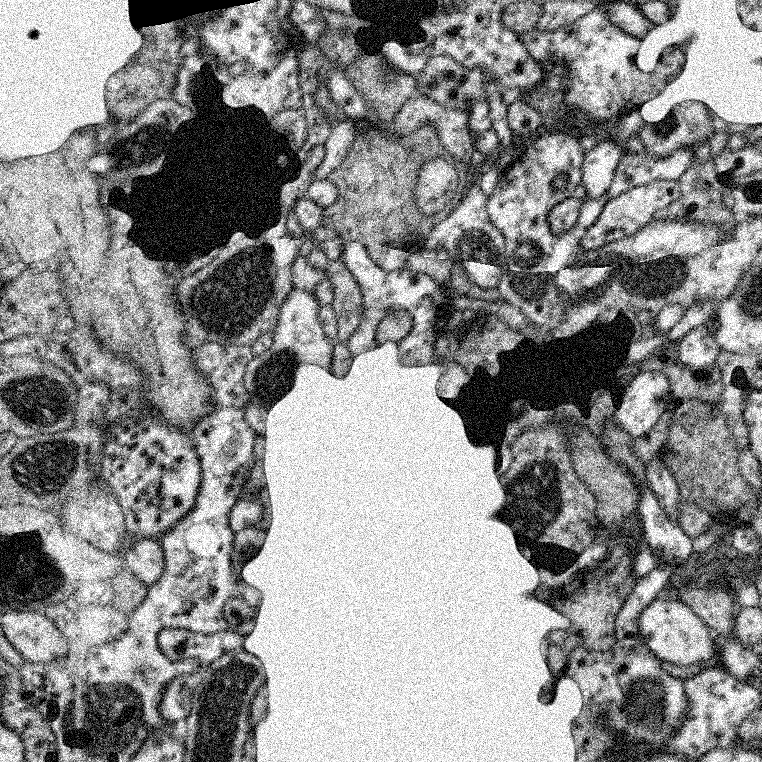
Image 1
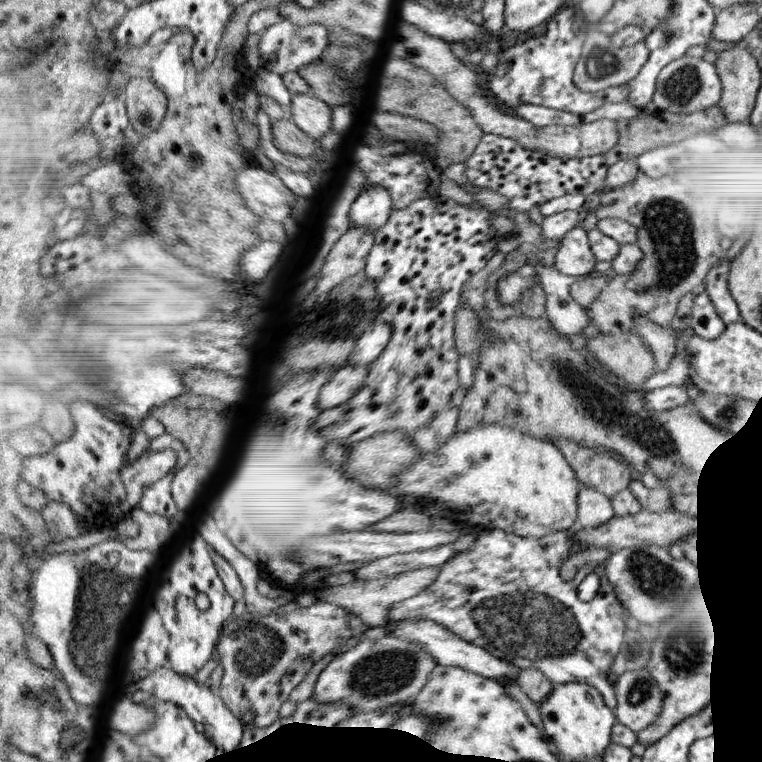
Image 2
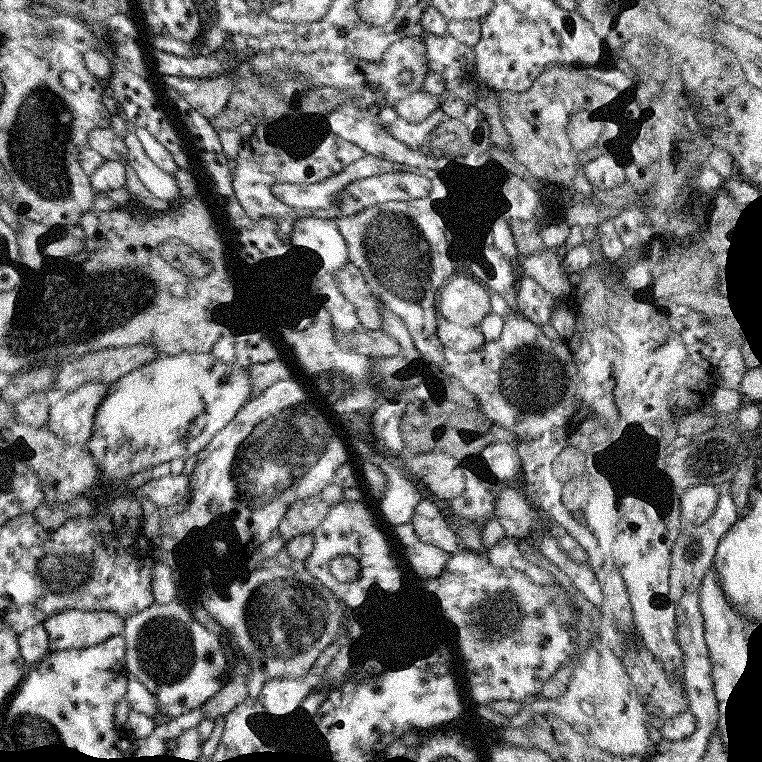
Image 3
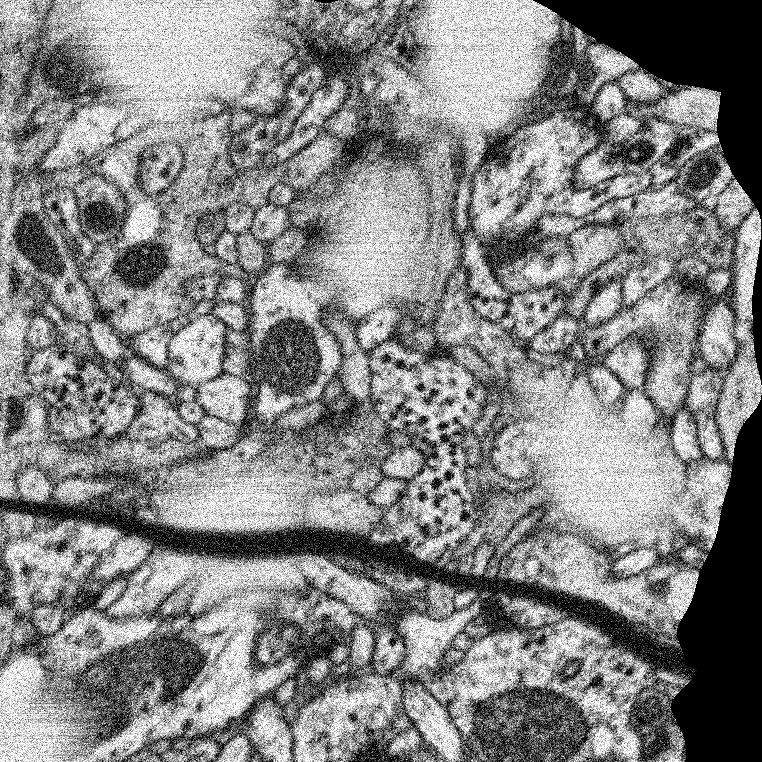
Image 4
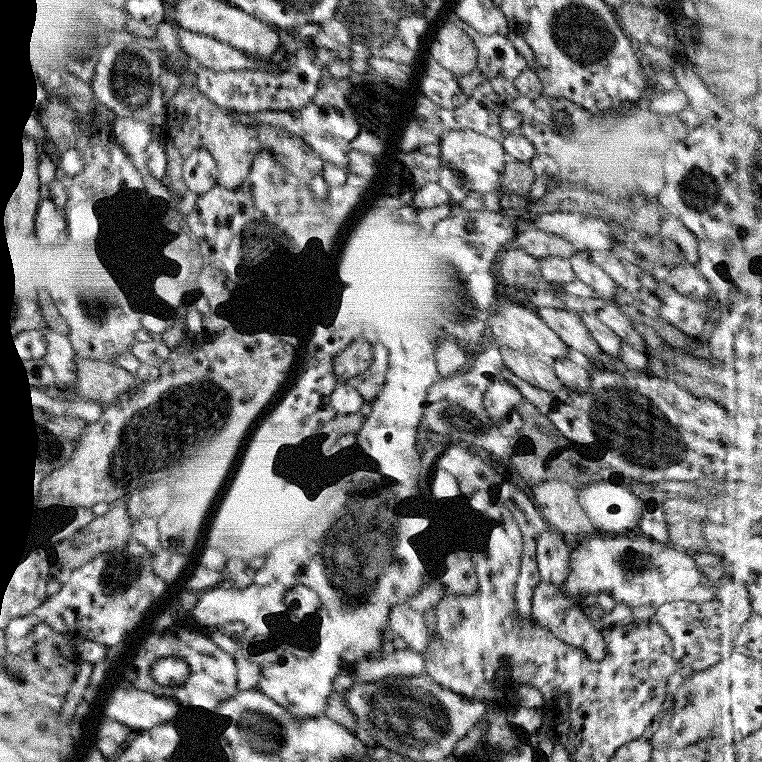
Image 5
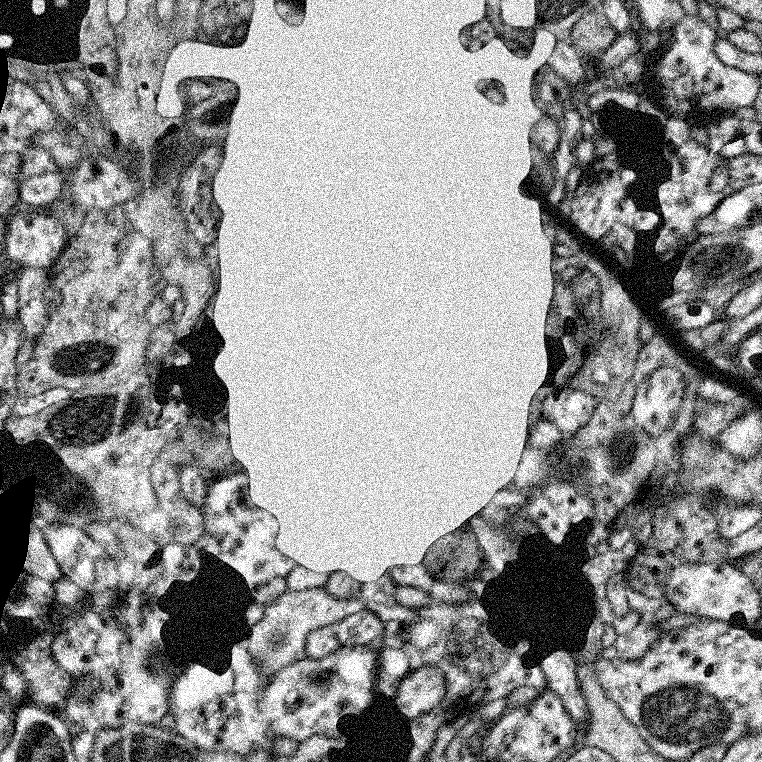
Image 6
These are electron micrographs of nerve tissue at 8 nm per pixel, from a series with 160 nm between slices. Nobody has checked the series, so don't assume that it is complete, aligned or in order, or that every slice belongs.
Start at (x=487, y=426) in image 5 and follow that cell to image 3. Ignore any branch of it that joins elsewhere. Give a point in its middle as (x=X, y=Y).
(x=322, y=378)

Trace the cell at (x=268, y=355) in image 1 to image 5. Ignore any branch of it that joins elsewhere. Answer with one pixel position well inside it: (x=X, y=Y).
(x=566, y=325)

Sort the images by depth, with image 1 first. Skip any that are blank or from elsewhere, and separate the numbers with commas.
1, 6, 4, 2, 3, 5

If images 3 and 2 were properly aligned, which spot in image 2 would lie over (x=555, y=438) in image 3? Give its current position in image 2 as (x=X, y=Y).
(x=84, y=398)

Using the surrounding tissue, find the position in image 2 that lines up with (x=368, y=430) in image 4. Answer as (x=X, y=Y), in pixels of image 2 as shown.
(x=361, y=295)

